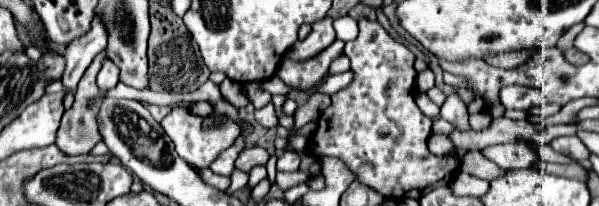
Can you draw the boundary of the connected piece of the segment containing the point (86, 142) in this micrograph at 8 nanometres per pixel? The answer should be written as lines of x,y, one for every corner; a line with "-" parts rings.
105,50
95,56
91,66
85,70
83,78
79,80
73,106
63,112
55,144
65,154
71,154
71,156
87,154
101,140
101,136
97,132
97,122
95,122
93,110
87,108
87,100
101,94
95,84
95,76
101,70
101,64
105,58
107,58

